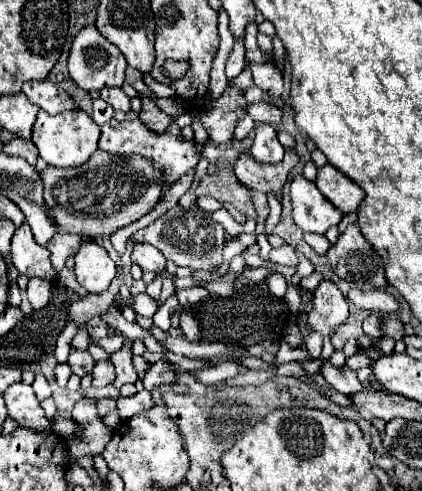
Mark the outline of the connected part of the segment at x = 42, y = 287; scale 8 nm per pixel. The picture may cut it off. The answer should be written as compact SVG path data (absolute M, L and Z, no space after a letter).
M41 277L29 279L27 299L29 299L29 303L31 303L33 309L43 309L45 305L49 305L49 299L51 299L49 281L47 279L41 279Z

